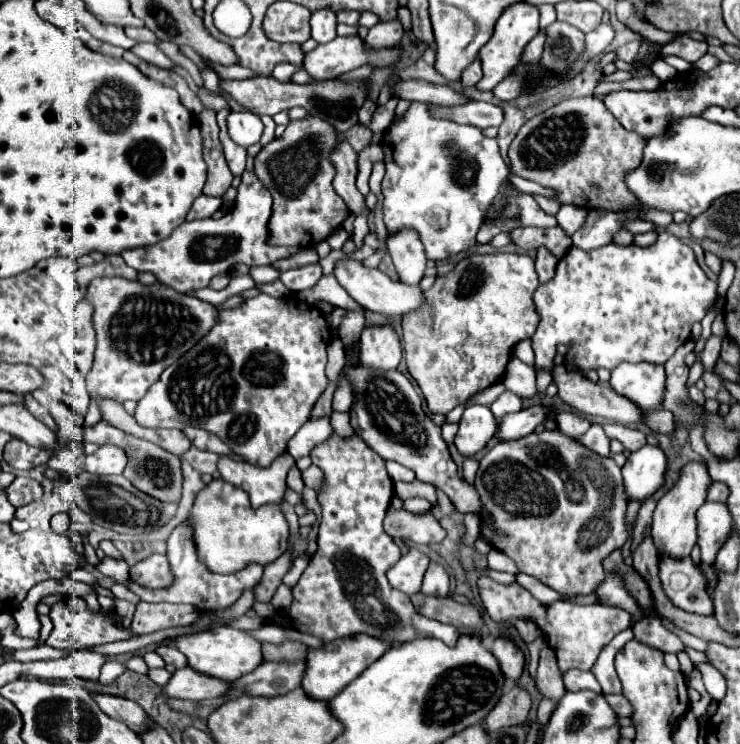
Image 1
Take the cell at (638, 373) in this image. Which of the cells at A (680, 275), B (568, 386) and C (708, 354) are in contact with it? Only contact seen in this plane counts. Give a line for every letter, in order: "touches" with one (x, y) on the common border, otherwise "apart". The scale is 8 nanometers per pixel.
A: touches (637, 362)
B: touches (628, 398)
C: apart

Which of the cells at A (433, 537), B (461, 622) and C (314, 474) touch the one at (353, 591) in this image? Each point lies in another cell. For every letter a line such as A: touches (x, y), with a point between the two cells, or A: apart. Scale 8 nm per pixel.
A: touches (386, 531)
B: touches (431, 618)
C: touches (321, 473)

